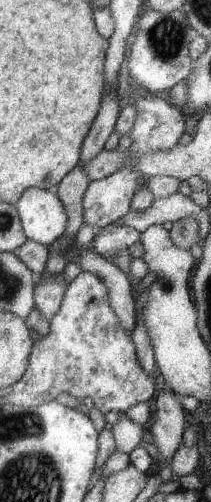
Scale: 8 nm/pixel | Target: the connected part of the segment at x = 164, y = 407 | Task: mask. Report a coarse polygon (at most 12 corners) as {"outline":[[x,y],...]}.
{"outline":[[169,388],[154,401],[150,432],[161,468],[171,460],[187,421]]}

